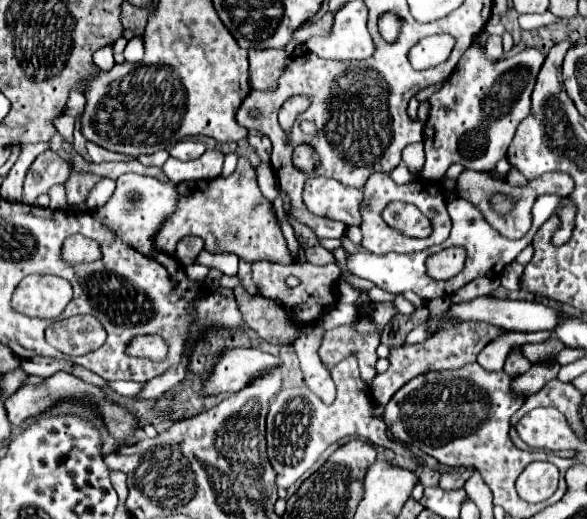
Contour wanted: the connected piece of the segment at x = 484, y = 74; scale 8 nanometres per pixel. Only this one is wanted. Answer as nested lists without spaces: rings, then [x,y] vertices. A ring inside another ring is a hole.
[[[480,36],[472,42],[472,46],[460,58],[452,76],[442,84],[442,88],[430,96],[430,116],[424,126],[424,150],[426,150],[426,166],[422,170],[424,180],[442,180],[450,164],[462,164],[470,170],[494,170],[498,160],[506,158],[506,150],[512,142],[516,126],[530,114],[530,94],[534,88],[536,74],[544,62],[544,56],[526,48],[512,58],[490,60]]]

